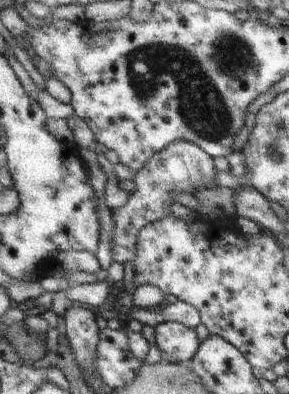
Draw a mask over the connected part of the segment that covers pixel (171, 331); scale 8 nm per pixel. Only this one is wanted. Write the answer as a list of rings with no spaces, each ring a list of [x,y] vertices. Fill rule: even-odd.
[[[181,322],[159,323],[154,334],[158,348],[184,364],[190,364],[202,344],[197,329]]]

